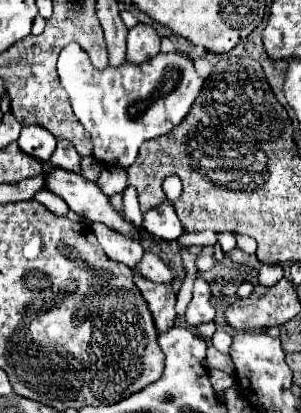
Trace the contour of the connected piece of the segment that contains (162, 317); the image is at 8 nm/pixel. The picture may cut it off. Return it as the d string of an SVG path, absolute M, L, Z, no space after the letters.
M138 272L134 274L134 282L148 302L148 308L152 312L152 318L154 318L154 324L156 324L158 332L170 330L176 324L176 310L174 310L176 294L174 294L172 284L170 282L156 284L156 282L144 278Z

